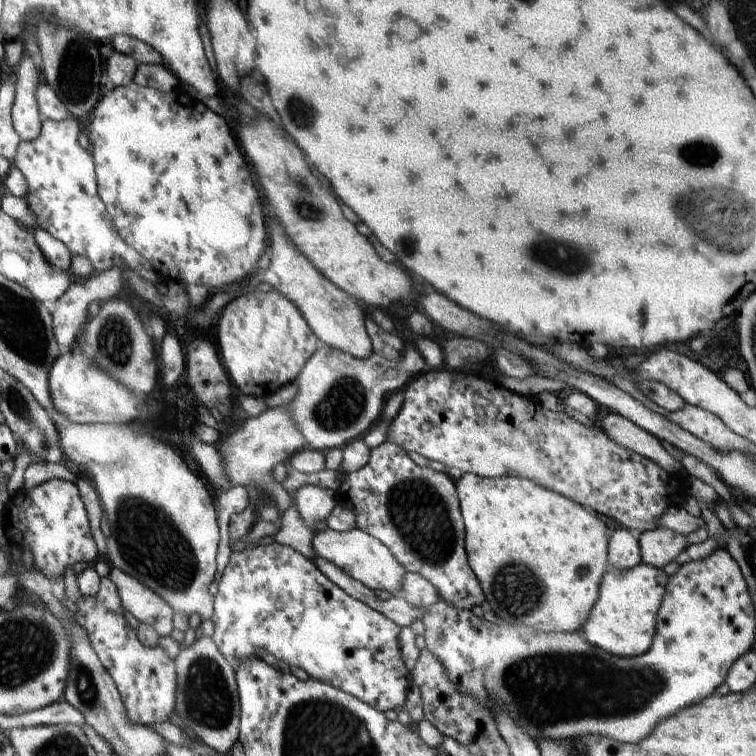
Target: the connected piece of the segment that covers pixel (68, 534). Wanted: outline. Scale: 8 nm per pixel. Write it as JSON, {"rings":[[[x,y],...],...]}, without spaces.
{"rings":[[[54,479],[42,482],[32,490],[24,488],[5,504],[4,514],[6,538],[24,550],[27,559],[48,580],[64,578],[66,568],[77,562],[92,565],[98,556],[86,508],[74,482]]]}

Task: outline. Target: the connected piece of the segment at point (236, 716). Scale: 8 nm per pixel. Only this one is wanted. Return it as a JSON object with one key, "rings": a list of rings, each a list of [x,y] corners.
{"rings":[[[211,637],[195,639],[188,648],[180,648],[175,659],[176,706],[175,713],[184,722],[186,730],[199,742],[214,751],[226,754],[239,740],[241,719],[236,674]]]}

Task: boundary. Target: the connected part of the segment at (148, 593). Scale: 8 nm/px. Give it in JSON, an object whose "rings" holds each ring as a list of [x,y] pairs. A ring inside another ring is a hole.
{"rings":[[[112,568],[110,580],[115,584],[122,606],[131,614],[134,623],[150,624],[159,636],[170,636],[173,630],[173,608],[138,579]]]}

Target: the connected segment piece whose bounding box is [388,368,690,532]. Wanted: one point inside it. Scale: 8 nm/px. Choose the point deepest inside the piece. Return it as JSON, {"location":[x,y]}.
{"location":[465,422]}

